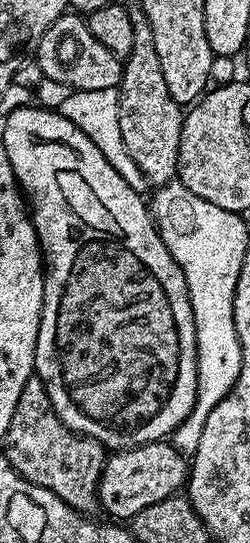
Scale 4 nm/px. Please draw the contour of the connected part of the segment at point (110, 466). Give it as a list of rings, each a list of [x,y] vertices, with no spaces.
[[[157,442],[137,448],[121,448],[104,461],[98,493],[99,507],[105,508],[113,521],[131,521],[138,510],[146,510],[146,506],[154,506],[154,502],[177,495],[185,487],[189,475],[189,461],[175,443]]]

